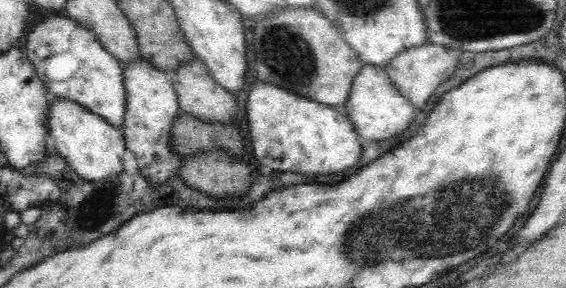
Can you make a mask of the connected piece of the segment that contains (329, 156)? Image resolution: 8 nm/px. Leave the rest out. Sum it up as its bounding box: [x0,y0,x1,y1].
[246,79,360,173]

